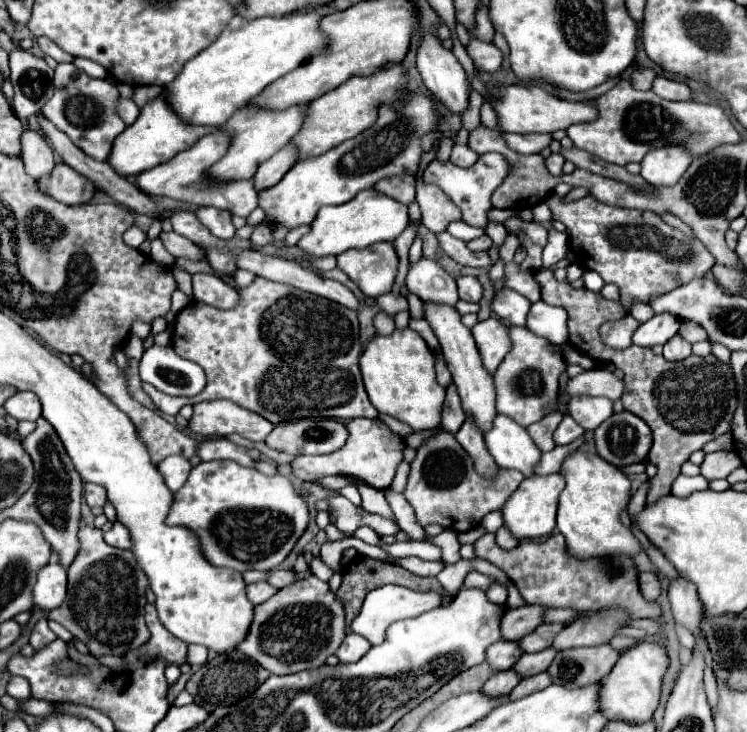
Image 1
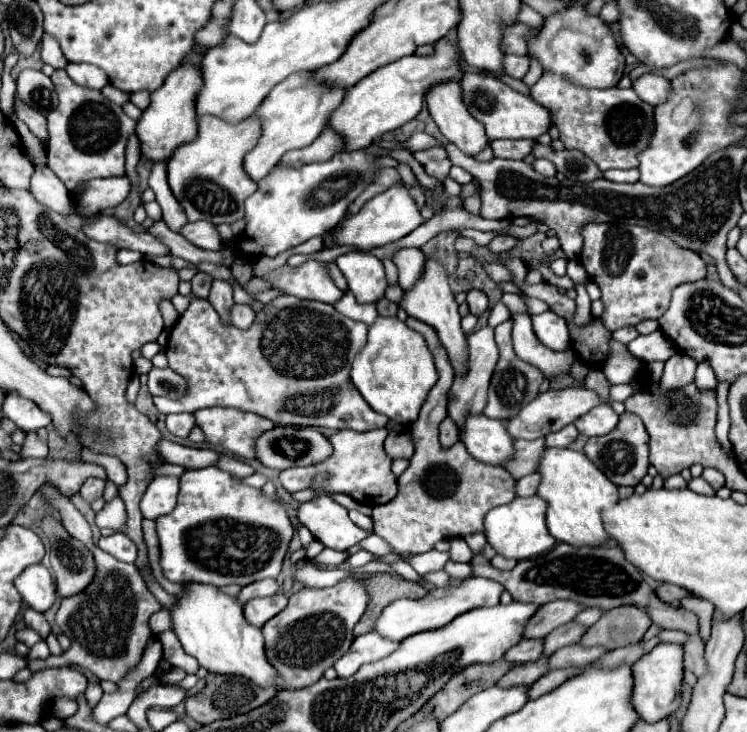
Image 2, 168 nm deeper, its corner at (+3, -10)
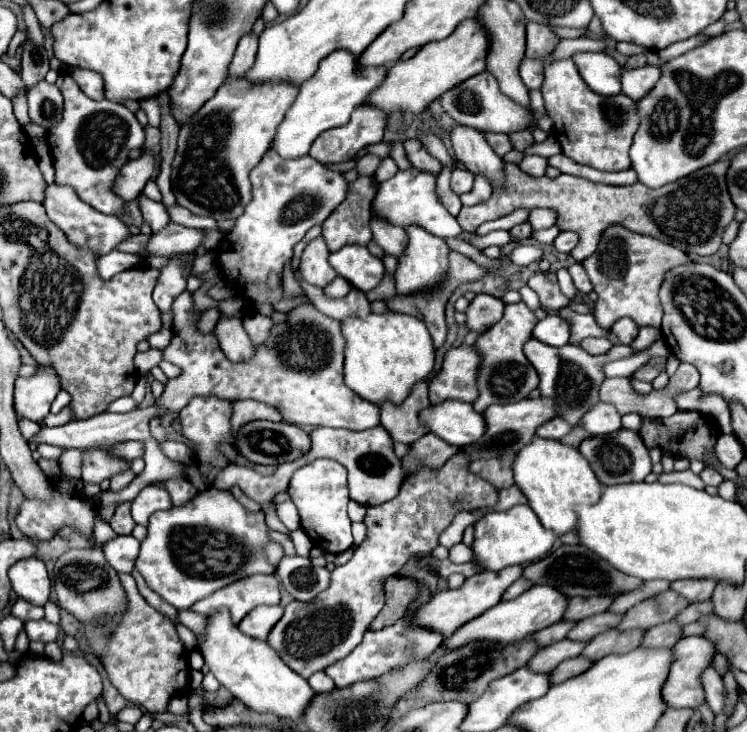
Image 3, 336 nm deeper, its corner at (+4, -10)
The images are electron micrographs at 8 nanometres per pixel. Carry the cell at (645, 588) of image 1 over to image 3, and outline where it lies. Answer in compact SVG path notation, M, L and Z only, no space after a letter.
M676 580L672 582L672 590L684 596L688 604L710 600L714 586L716 586L714 580Z

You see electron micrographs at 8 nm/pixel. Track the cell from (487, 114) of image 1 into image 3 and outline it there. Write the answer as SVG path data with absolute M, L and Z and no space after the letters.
M476 176L476 182L474 182L474 188L466 194L460 196L461 203L464 206L474 206L474 204L480 204L484 200L490 198L490 192L492 192L492 186L490 182L486 180L486 176Z

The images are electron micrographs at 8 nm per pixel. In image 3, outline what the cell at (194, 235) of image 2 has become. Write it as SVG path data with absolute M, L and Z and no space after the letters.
M170 222L162 232L150 236L148 242L148 254L150 256L170 256L170 254L186 254L186 252L196 252L202 246L206 232L180 226Z

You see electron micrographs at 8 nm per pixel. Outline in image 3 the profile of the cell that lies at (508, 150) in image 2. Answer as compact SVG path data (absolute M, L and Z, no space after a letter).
M486 134L486 140L498 156L506 156L512 150L512 142L504 134Z

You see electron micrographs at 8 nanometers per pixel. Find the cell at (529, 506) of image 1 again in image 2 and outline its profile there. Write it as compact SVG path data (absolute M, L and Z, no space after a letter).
M539 496L515 498L509 504L493 508L485 516L483 534L485 534L487 542L495 548L495 552L505 558L527 560L527 558L545 554L555 546L555 538L547 532L547 526L545 526L545 510L547 510L547 504Z

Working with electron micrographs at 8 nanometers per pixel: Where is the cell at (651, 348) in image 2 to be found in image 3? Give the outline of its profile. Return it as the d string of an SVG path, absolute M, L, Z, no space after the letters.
M536 338L526 340L524 344L524 356L530 360L530 364L536 368L538 376L540 376L540 386L538 390L542 392L542 396L554 398L554 402L558 404L558 416L564 418L568 424L576 426L578 420L600 402L598 398L598 388L604 380L602 374L602 364L610 362L610 360L620 360L620 358L628 358L636 354L634 348L630 346L612 346L606 354L600 356L590 356L582 346L574 346L574 344L566 344L562 348L554 348L548 344L542 344Z

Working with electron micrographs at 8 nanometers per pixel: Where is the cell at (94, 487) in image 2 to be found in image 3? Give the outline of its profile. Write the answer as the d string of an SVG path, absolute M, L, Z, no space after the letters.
M88 452L82 464L82 482L100 484L102 480L110 478L112 474L124 470L124 458L110 458L104 452Z

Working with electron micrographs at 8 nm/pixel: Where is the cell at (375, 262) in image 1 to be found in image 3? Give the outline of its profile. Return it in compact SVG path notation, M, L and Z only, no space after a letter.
M344 246L330 254L332 268L360 292L374 290L384 278L384 264L366 246Z

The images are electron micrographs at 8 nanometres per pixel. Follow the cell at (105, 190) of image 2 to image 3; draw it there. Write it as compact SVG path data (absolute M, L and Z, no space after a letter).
M144 152L138 160L128 160L116 178L116 186L112 192L116 192L126 202L136 200L136 196L142 192L144 184L152 178L154 172L154 156Z

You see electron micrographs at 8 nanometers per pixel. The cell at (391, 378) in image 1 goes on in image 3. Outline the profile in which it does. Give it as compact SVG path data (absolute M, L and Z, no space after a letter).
M396 312L370 314L366 320L352 316L342 320L342 334L346 338L346 362L344 362L346 386L372 404L380 406L384 404L384 400L390 400L392 404L402 404L408 398L408 392L412 392L412 386L420 380L428 380L434 370L432 338L428 336L424 324L414 316L396 314Z

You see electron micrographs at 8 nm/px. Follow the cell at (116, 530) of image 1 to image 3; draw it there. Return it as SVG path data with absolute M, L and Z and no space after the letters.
M116 536L102 544L102 552L110 566L118 572L130 572L134 568L140 542L134 536Z

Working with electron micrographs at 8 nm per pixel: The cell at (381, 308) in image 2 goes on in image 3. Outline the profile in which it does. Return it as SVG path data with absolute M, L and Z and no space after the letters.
M386 276L386 278L384 278L372 292L368 292L366 296L368 296L370 302L374 302L374 300L390 300L390 298L394 298L394 296L396 296L394 280L390 280L390 278Z

